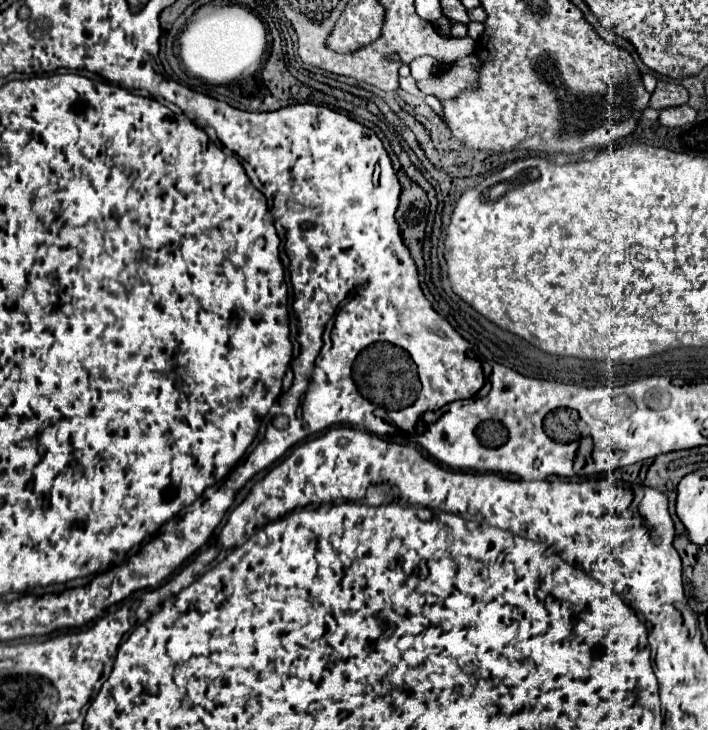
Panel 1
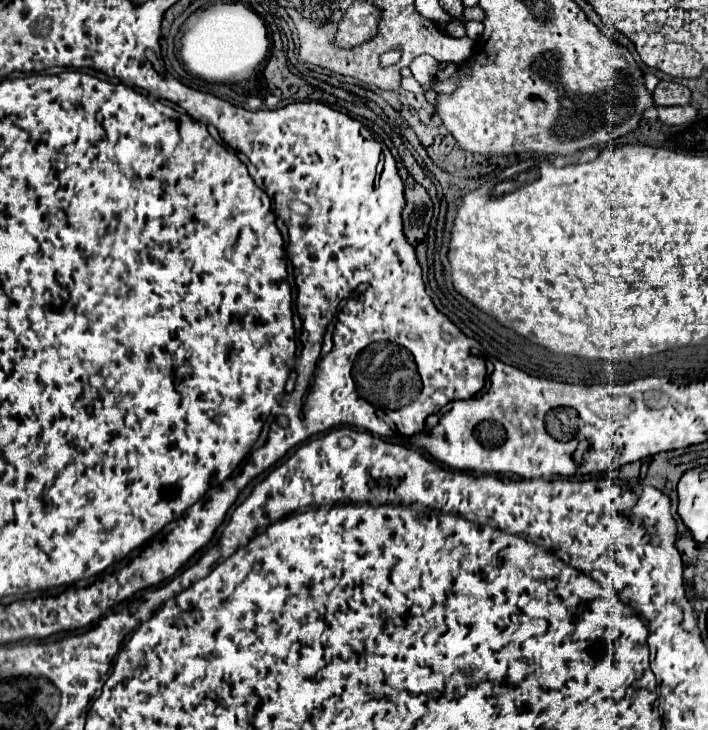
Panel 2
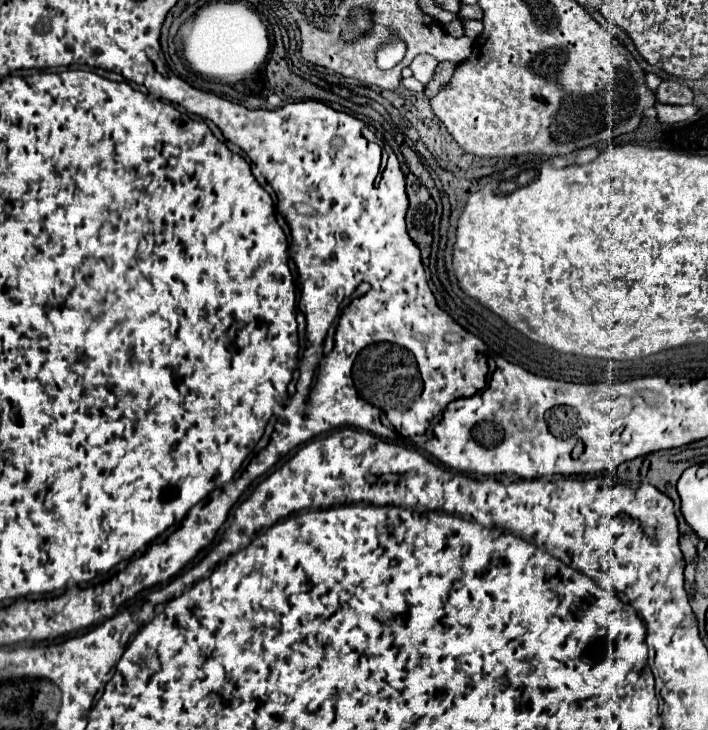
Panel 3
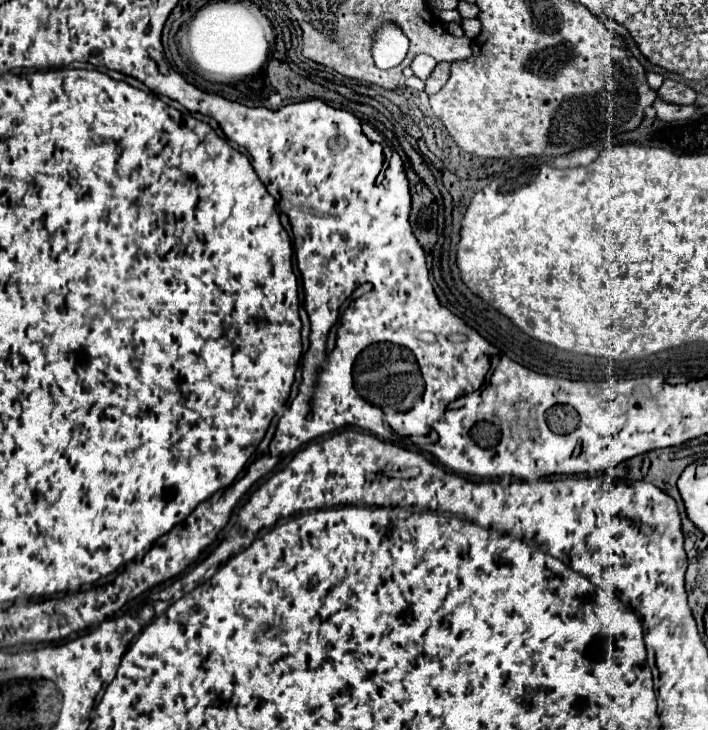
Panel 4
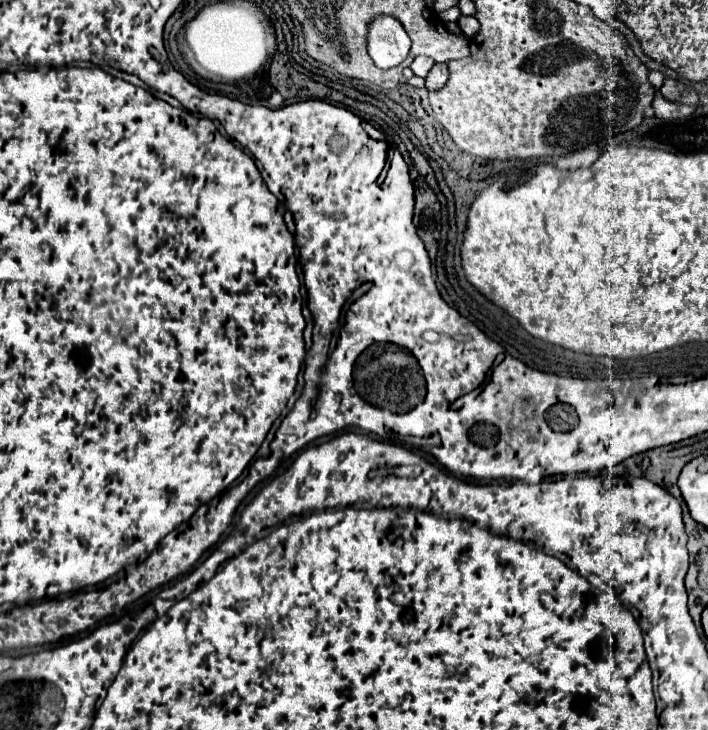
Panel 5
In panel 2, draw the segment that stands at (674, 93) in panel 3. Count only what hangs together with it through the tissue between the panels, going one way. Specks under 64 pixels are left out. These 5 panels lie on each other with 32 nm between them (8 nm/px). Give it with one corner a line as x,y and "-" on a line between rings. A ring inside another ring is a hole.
662,80
654,90
654,106
684,106
690,100
692,92
674,80

